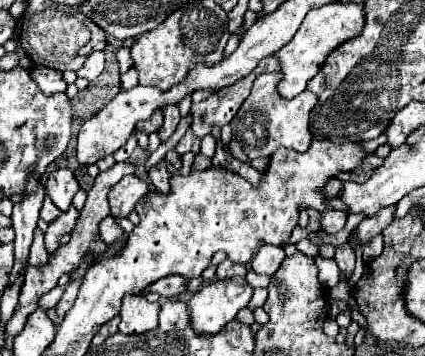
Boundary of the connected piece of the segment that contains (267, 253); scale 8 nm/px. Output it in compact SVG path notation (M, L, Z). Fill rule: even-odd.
M261 246L255 254L255 258L251 260L251 268L257 272L257 274L267 274L267 276L273 276L279 268L279 264L283 262L285 258L285 252L281 246Z

